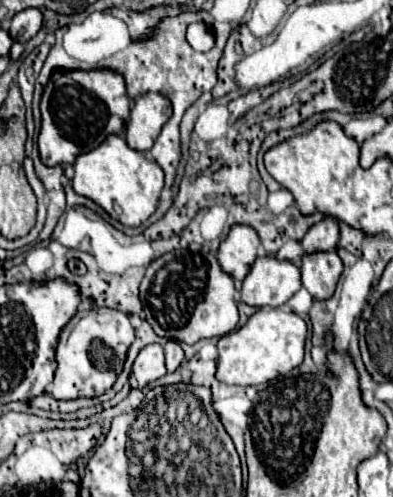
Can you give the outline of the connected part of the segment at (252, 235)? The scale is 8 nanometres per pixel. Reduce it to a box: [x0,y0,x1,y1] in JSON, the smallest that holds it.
[217,223,261,281]

